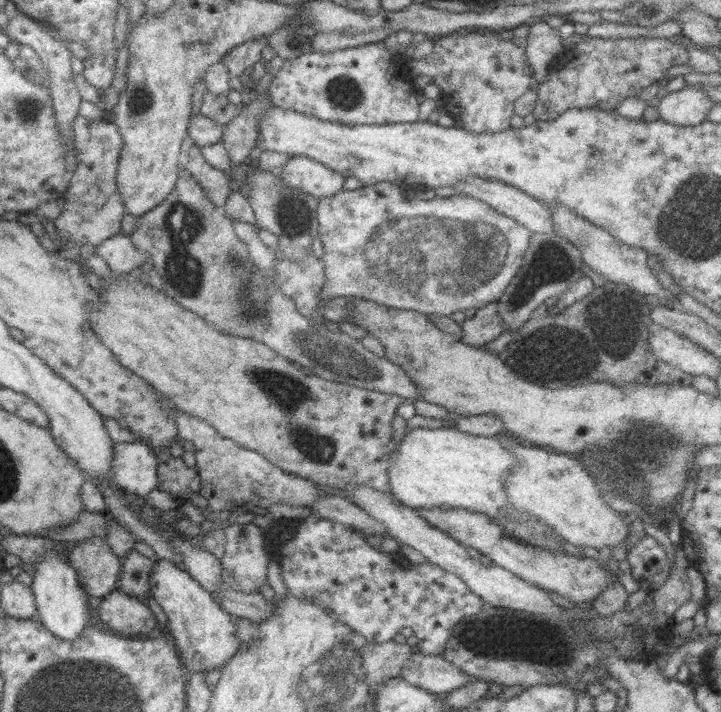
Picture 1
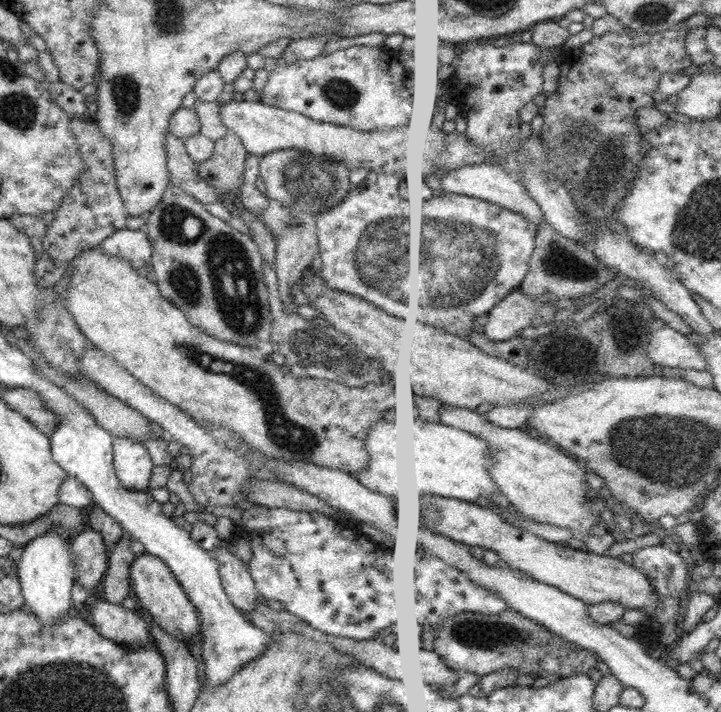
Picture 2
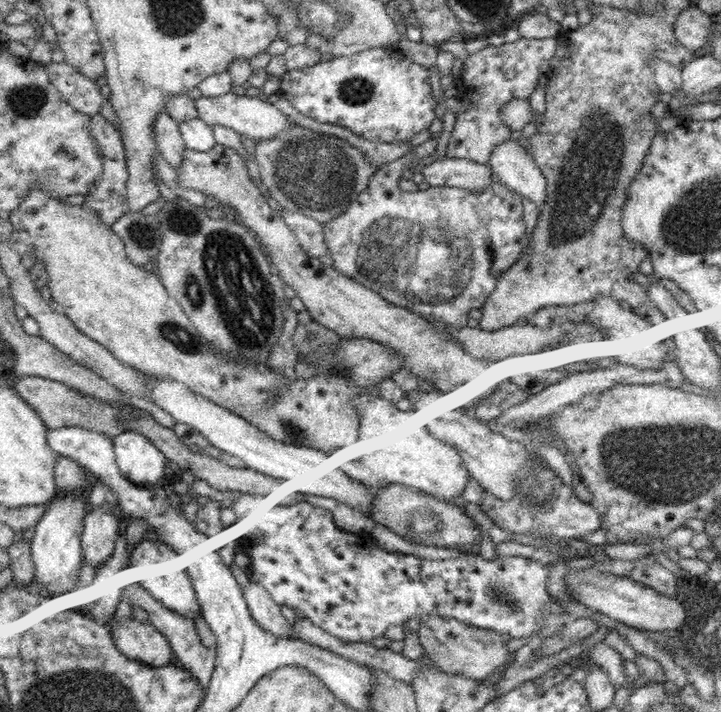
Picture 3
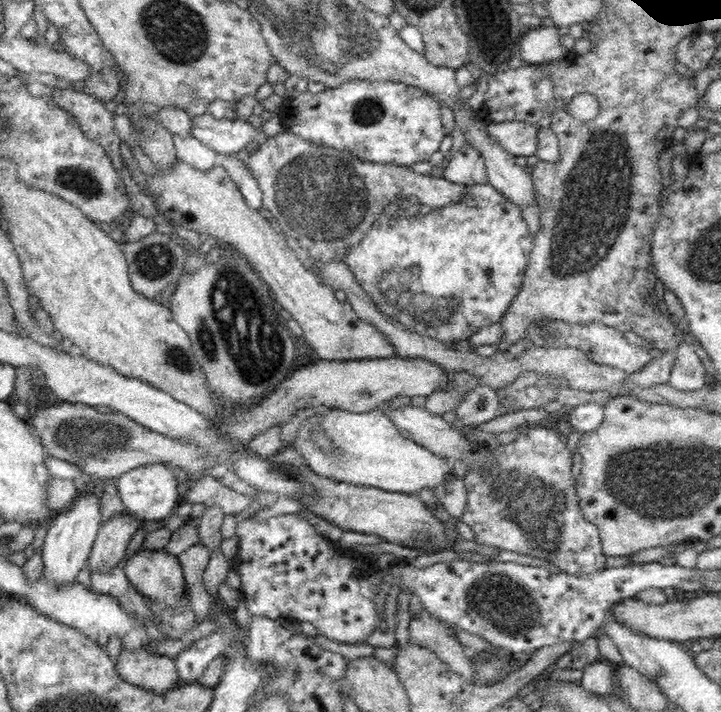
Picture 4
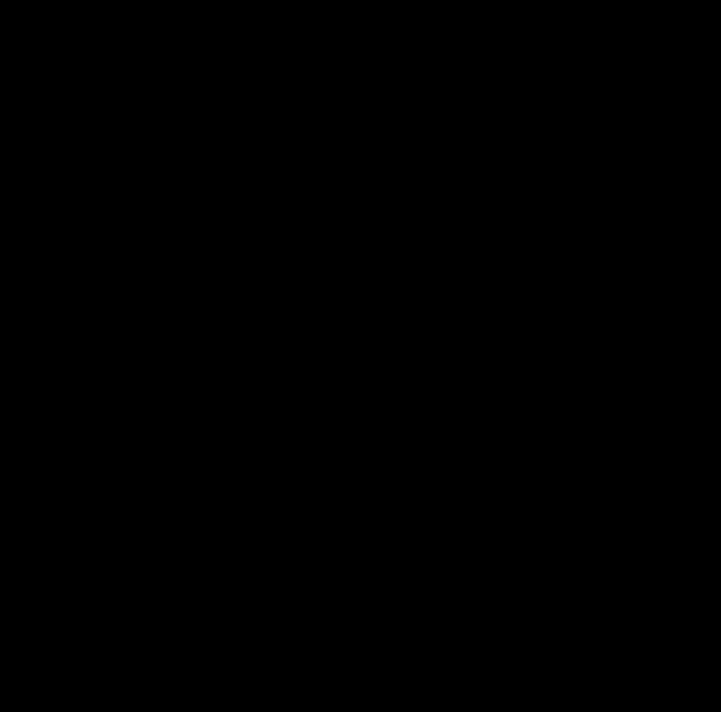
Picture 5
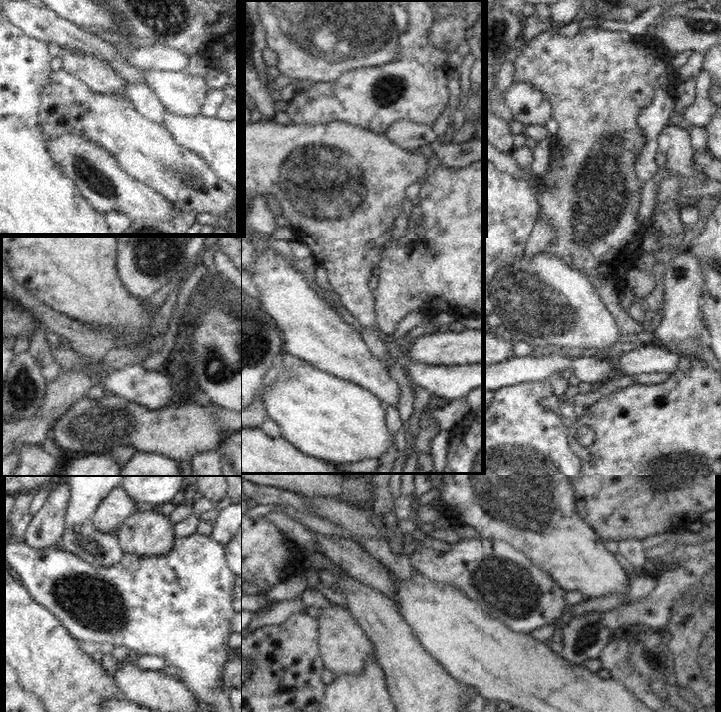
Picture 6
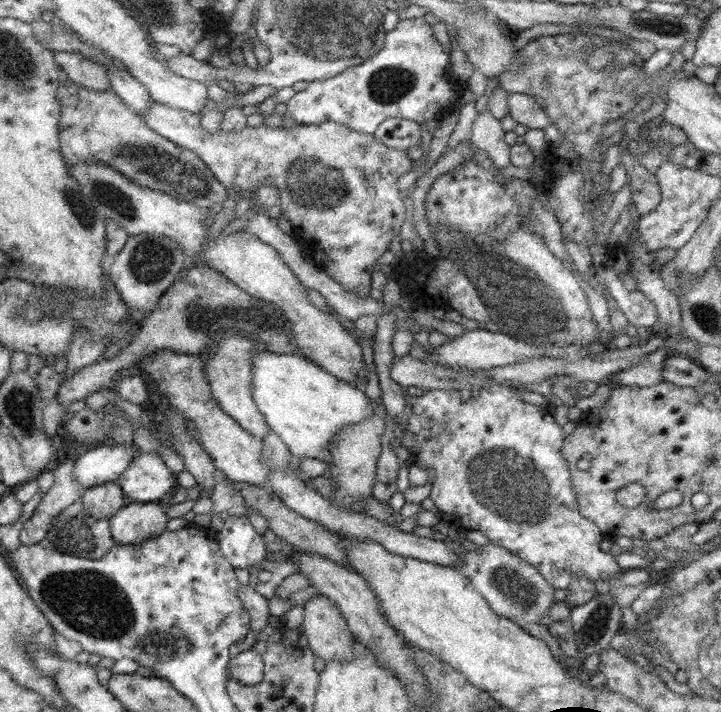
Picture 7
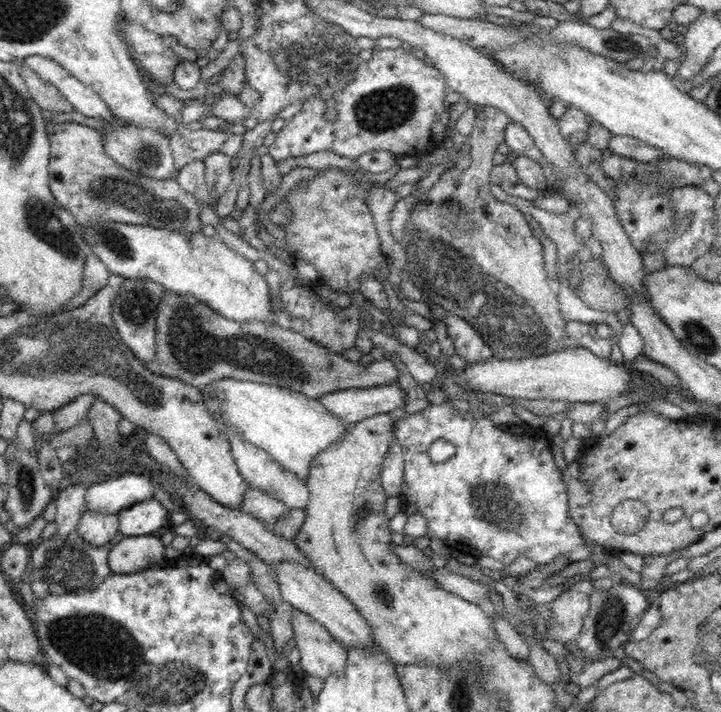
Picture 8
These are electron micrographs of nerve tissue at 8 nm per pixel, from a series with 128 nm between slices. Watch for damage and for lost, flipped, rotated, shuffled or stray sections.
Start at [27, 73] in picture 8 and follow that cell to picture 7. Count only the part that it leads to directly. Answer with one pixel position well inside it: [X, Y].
[80, 70]

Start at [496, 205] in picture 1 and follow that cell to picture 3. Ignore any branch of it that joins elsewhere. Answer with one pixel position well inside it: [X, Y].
[454, 174]

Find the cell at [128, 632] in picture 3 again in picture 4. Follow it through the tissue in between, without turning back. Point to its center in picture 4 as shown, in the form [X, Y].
[156, 673]

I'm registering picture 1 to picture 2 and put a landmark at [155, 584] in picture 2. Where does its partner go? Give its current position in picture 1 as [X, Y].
[168, 584]

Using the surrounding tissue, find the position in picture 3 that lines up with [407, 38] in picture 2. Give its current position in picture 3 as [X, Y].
[416, 36]

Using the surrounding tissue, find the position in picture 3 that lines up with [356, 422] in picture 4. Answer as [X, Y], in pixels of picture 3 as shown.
[351, 398]

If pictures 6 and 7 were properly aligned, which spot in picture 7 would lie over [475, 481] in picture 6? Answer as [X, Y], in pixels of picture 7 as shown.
[474, 482]

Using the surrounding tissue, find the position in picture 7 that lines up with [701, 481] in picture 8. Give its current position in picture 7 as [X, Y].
[703, 463]

